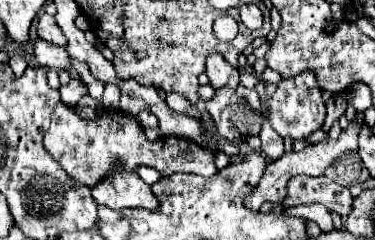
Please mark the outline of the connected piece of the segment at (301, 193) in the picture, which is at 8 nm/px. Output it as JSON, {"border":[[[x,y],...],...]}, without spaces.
{"border":[[[326,176],[292,178],[288,186],[288,194],[282,200],[282,206],[294,208],[300,204],[316,204],[316,202],[324,204],[330,212],[338,212],[338,214],[350,214],[352,210],[352,196],[348,188],[332,182]]]}

